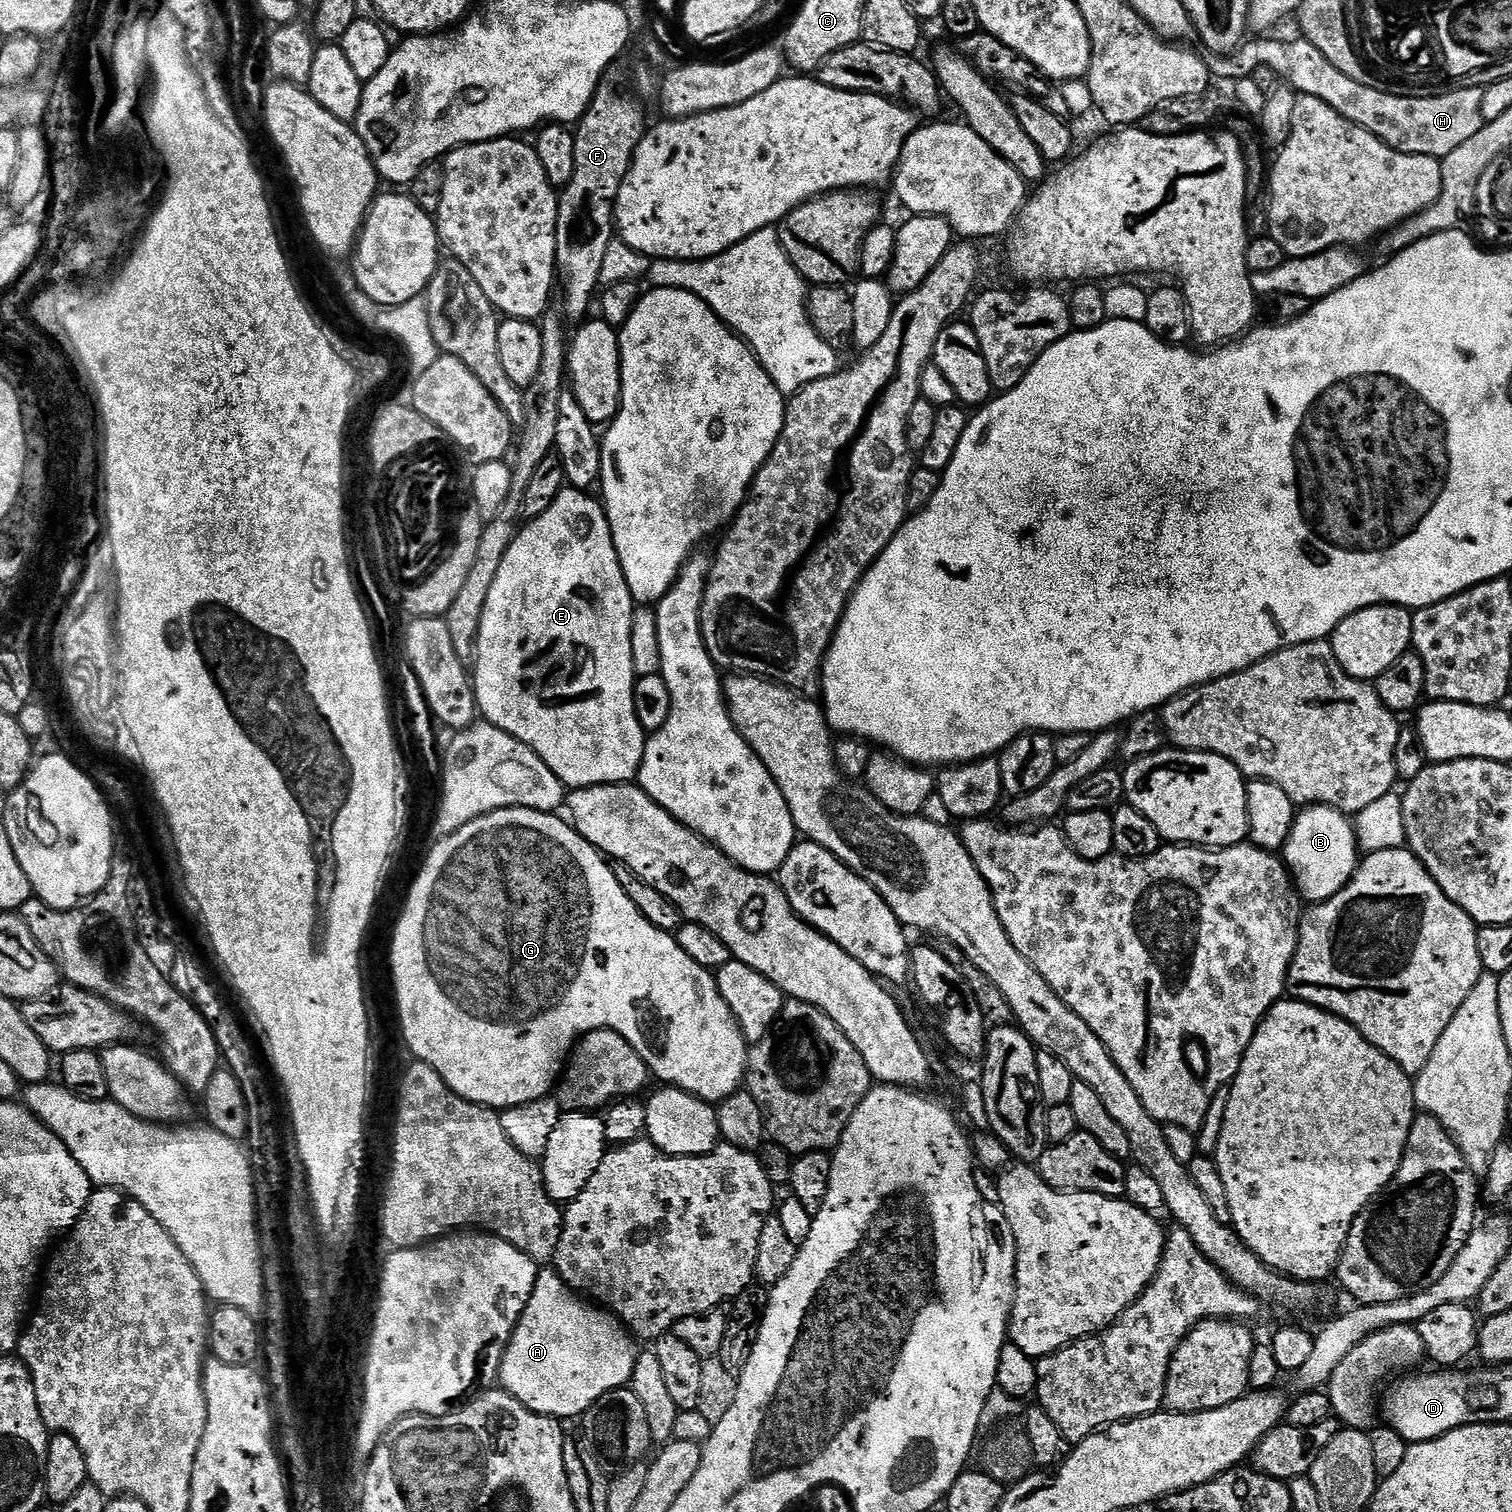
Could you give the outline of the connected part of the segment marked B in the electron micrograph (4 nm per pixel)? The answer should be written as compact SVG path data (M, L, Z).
M1327 804L1304 806L1296 813L1296 821L1282 849L1282 859L1291 875L1296 891L1309 905L1334 898L1352 881L1362 859L1362 849L1353 821L1345 813Z

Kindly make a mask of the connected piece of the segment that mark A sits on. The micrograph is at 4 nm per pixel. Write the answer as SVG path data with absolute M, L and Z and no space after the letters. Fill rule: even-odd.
M544 1266L536 1273L530 1302L526 1302L526 1310L522 1310L516 1329L512 1331L512 1340L500 1363L498 1380L503 1391L538 1414L553 1418L580 1418L590 1406L594 1406L594 1402L598 1402L598 1398L602 1398L602 1394L631 1385L638 1355L635 1343L637 1341L611 1312L595 1303L585 1302L568 1287L555 1267Z

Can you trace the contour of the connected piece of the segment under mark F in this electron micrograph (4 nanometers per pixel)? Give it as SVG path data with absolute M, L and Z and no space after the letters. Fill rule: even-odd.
M616 70L609 71L600 81L592 103L588 106L582 119L575 125L576 141L574 142L574 178L559 193L558 226L556 227L556 271L559 283L564 283L564 304L562 311L569 321L580 322L589 315L588 307L593 307L594 297L601 287L600 275L602 262L606 259L606 250L614 239L614 221L616 219L616 199L618 190L630 170L632 160L638 150L638 142L644 137L644 108L641 101L628 93L623 84L624 76Z

